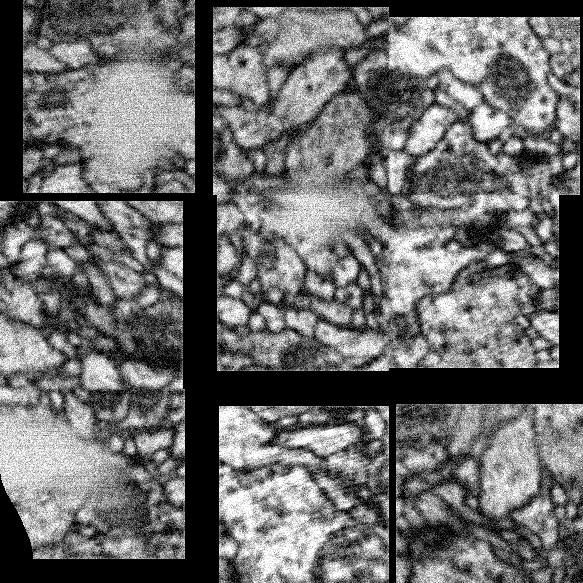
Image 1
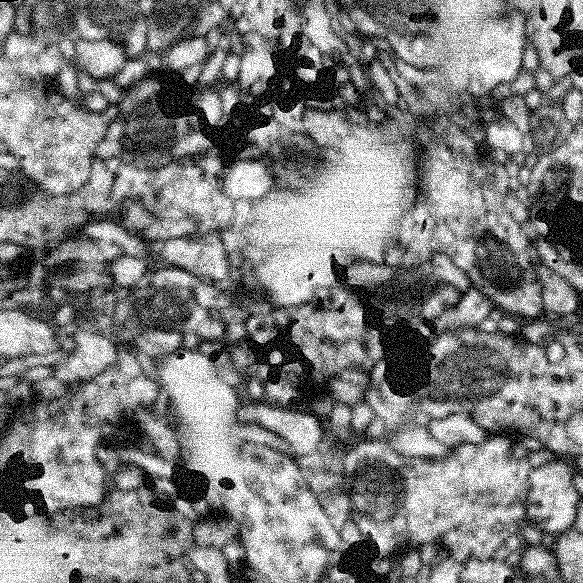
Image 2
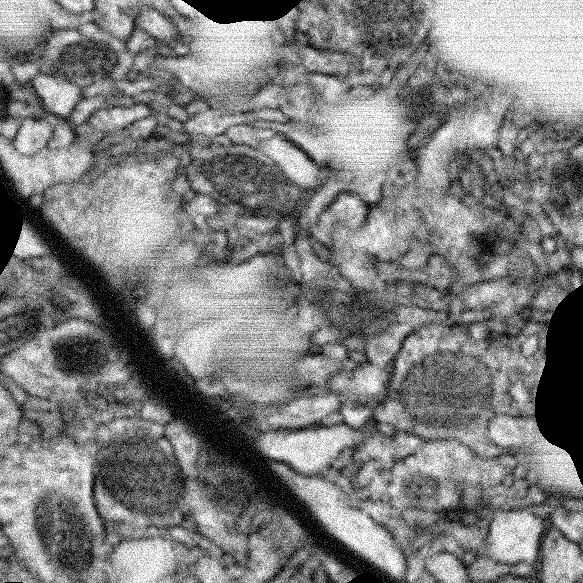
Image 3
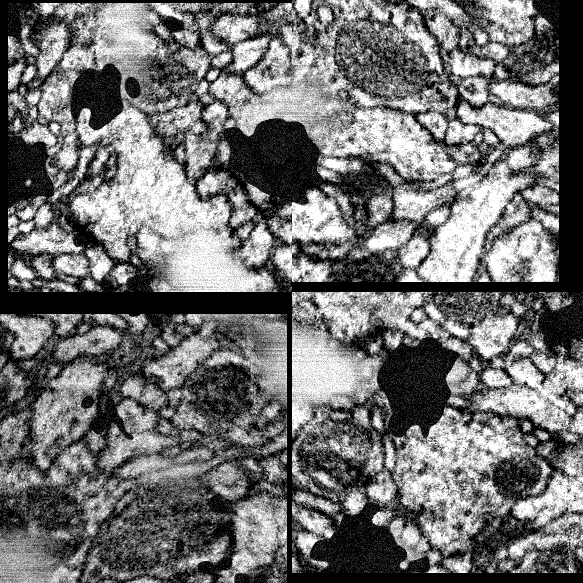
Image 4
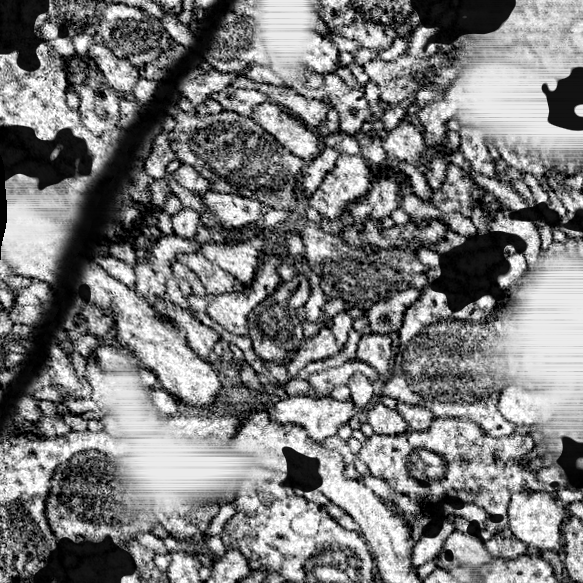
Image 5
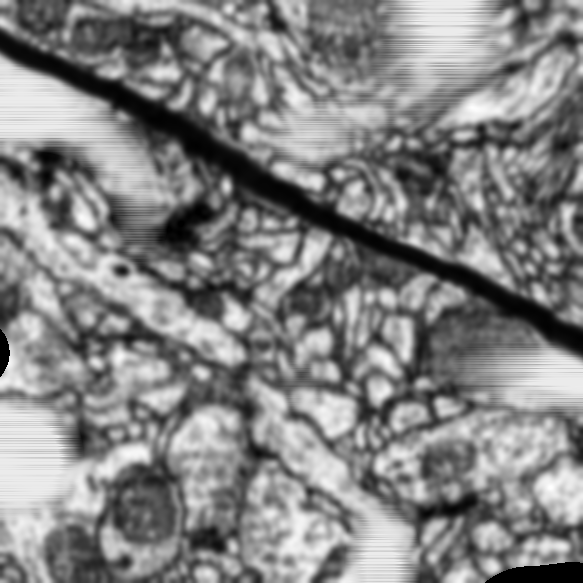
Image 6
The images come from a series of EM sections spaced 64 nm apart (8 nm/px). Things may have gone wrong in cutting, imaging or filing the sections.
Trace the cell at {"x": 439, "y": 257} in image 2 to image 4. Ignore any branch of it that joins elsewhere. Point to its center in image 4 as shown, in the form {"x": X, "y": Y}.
{"x": 77, "y": 265}

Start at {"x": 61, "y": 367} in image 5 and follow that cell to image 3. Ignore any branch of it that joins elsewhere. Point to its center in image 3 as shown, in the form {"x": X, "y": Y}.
{"x": 66, "y": 361}

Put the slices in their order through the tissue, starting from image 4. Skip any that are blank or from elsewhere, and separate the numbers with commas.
4, 3, 5, 6, 1, 2

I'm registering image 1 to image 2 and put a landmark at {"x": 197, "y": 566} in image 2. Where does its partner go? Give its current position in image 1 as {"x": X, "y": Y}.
{"x": 534, "y": 324}

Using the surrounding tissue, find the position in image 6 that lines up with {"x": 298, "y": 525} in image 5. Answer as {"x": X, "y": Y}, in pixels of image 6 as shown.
{"x": 314, "y": 539}

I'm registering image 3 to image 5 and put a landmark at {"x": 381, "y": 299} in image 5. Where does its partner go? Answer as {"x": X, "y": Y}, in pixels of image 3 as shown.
{"x": 378, "y": 330}

